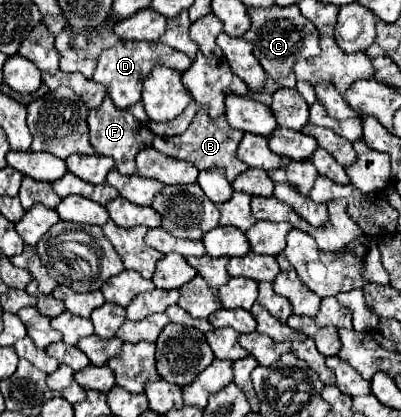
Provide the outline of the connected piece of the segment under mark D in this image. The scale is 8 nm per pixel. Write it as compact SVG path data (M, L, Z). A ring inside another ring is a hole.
M117 41L117 45L113 45L111 49L107 49L99 55L99 63L97 63L97 69L93 73L93 81L107 85L107 95L111 97L115 107L127 109L141 99L143 79L157 65L167 65L169 69L183 73L185 69L189 69L191 63L193 61L187 55L183 55L183 53L163 45L159 41L155 41L155 43L151 43L151 41L131 41L131 43L129 41Z

